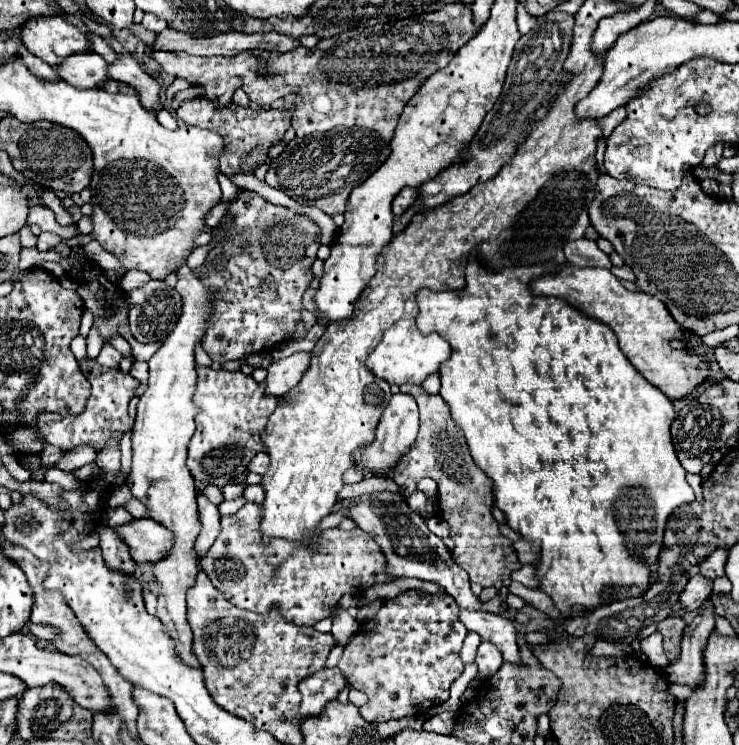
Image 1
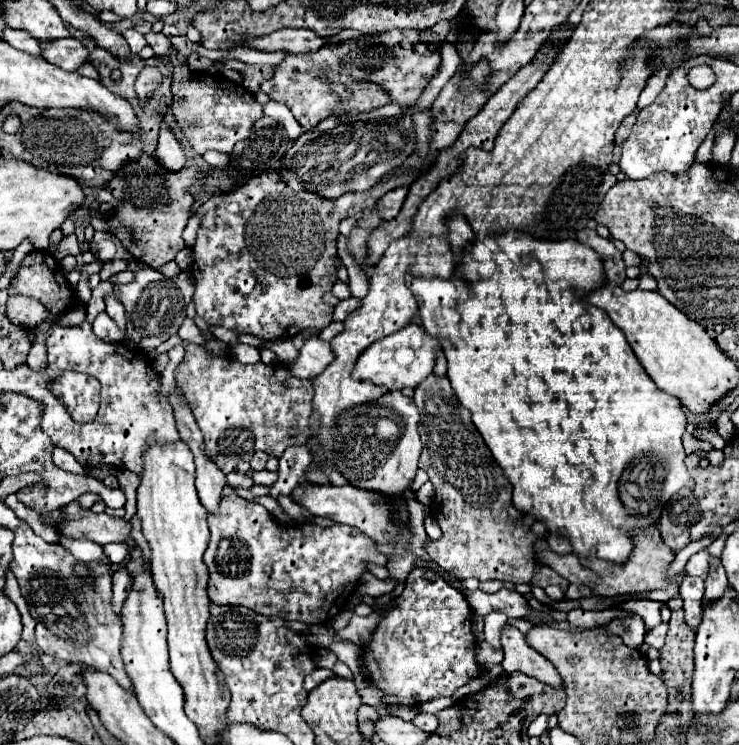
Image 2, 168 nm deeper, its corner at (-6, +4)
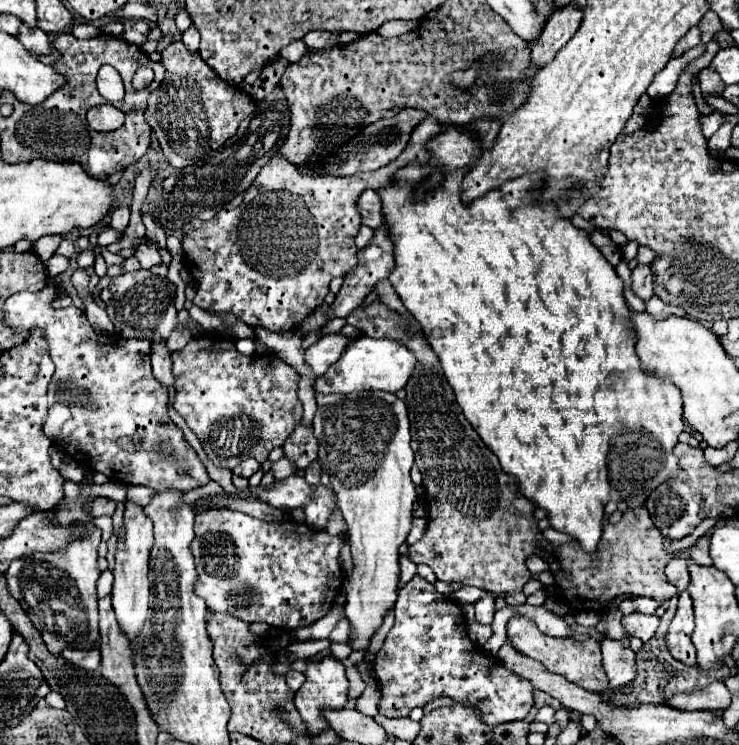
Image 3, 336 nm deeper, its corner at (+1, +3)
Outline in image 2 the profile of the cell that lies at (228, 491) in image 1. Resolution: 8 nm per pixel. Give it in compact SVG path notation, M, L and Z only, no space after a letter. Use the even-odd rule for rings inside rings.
M254 471L254 475L252 475L252 481L254 481L256 485L270 487L270 485L276 481L276 473L270 473L270 471Z

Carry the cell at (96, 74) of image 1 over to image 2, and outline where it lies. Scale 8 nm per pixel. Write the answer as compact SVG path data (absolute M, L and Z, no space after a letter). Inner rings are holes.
M60 39L52 45L40 45L42 57L64 71L78 71L84 63L90 63L90 51L78 39Z

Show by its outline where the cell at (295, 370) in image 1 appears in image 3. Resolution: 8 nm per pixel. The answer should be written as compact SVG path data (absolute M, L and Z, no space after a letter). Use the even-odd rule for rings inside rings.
M325 334L317 344L313 344L313 348L305 350L305 362L319 376L331 364L335 364L341 358L345 348L347 348L347 336L343 336L343 334Z

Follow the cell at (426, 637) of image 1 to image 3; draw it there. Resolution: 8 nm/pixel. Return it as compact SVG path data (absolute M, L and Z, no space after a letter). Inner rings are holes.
M414 576L399 590L395 624L373 666L381 696L385 696L379 702L379 712L387 718L403 718L413 708L423 708L431 700L447 696L453 702L469 702L481 712L481 722L489 726L525 720L533 706L531 682L513 674L495 658L479 656L473 650L475 644L467 636L461 606L441 596L425 578Z

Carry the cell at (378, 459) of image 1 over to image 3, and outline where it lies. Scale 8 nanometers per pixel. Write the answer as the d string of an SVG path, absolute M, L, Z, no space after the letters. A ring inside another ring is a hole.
M353 392L353 394L315 394L317 414L313 430L319 440L319 464L331 478L331 488L337 496L337 506L347 522L347 536L353 554L353 572L345 582L347 604L345 616L349 620L349 646L351 650L367 650L369 640L381 628L383 618L397 602L399 584L399 546L407 540L413 520L415 484L409 476L413 466L413 450L409 446L409 418L407 406L391 392Z

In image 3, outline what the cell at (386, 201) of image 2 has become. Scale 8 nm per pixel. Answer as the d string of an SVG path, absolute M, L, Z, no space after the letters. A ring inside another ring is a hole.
M365 190L357 198L357 210L361 214L361 222L369 228L377 228L383 224L381 214L381 198L375 194L375 190Z

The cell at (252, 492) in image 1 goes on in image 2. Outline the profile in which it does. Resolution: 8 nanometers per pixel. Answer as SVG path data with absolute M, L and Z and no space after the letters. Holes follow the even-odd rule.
M288 447L280 457L278 481L270 487L270 497L278 499L280 495L290 495L292 489L300 483L304 469L310 465L310 453L304 447Z

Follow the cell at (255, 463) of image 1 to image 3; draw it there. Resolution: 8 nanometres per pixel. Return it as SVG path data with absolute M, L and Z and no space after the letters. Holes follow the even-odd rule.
M247 458L245 462L241 462L241 464L237 464L237 466L233 468L233 474L243 476L243 478L251 478L259 468L261 468L261 466L259 466L259 462L257 462L257 460Z

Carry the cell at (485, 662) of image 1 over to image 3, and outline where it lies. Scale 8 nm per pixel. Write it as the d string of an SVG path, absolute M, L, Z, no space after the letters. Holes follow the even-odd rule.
M487 592L485 596L481 596L475 602L475 618L481 624L491 624L493 622L493 614L495 614L495 596L491 592Z

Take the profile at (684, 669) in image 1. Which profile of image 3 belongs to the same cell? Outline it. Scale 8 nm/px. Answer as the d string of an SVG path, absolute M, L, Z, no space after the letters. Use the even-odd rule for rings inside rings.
M701 536L693 546L691 546L691 558L701 564L701 566L711 566L711 556L709 556L709 542L705 536Z

